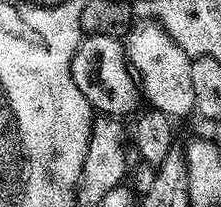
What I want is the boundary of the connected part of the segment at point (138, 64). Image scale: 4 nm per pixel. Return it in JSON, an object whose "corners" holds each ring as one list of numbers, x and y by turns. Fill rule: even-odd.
{"corners":[[147,20,133,25,126,38,126,53,138,85,153,110,167,114,173,120,184,118,195,111,194,88,190,88,188,64,190,55,160,27,159,22]]}

